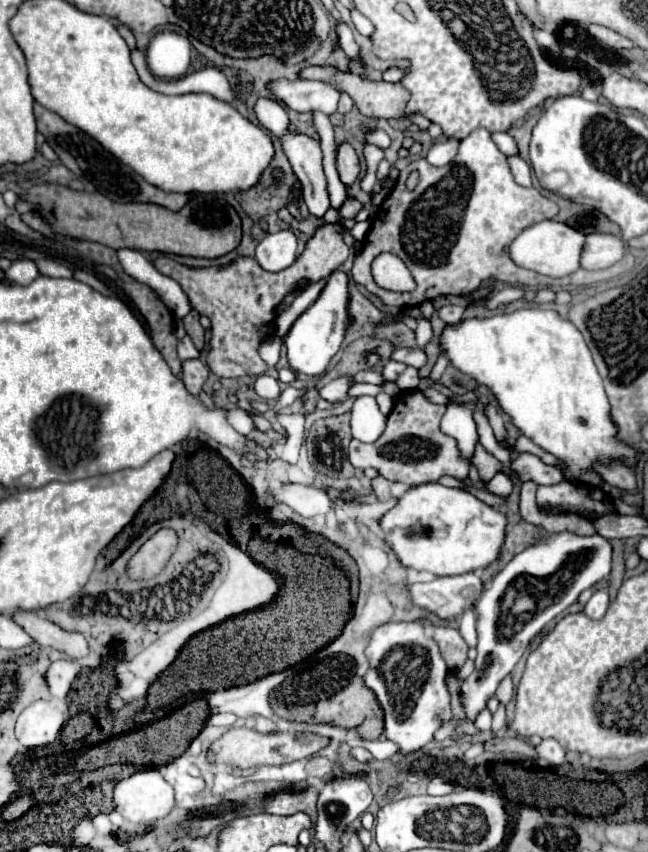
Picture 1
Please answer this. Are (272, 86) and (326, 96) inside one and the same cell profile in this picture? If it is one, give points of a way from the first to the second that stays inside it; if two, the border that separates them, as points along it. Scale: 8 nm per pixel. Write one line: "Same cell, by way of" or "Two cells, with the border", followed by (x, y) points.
Same cell, by way of (310, 88)

